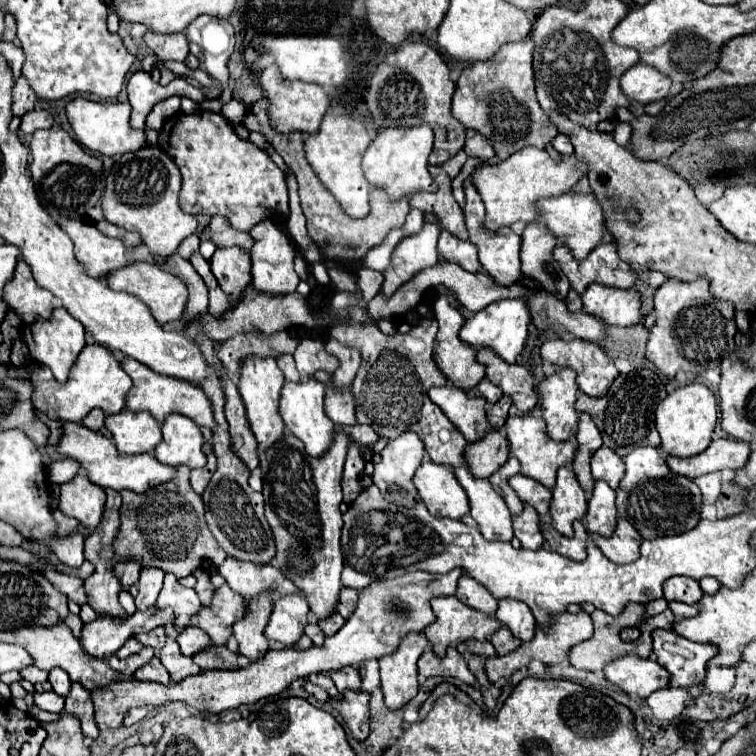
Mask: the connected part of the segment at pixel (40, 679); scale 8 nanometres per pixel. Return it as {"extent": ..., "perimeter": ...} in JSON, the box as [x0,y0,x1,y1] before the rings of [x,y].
{"extent":[21,666,47,684],"perimeter":[[[27,666],[21,670],[21,678],[29,680],[31,684],[43,684],[47,680],[47,672],[39,670],[37,666]]]}

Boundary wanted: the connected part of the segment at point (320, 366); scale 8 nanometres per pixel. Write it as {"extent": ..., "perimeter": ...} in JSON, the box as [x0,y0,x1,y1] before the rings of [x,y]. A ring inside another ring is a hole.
{"extent":[293,338,339,378],"perimeter":[[[311,338],[301,340],[293,356],[295,356],[297,370],[303,378],[313,376],[317,370],[325,370],[333,374],[335,368],[339,366],[339,360],[325,350],[325,344],[321,340],[311,340]]]}

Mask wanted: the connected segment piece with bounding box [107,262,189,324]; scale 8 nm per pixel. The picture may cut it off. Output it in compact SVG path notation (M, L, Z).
M135 262L135 264L129 264L127 268L121 268L121 270L115 270L111 272L111 276L107 276L107 282L111 288L115 290L123 290L127 294L133 294L137 296L139 300L143 300L153 318L159 322L159 324L167 324L167 322L175 322L183 316L185 312L185 304L187 304L187 286L183 280L179 280L179 276L175 274L169 274L165 270L161 270L159 266L155 264L145 264L145 262Z

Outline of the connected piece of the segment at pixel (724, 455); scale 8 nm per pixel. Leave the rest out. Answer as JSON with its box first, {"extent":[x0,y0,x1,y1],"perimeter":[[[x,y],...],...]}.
{"extent":[667,438,751,478],"perimeter":[[[719,438],[713,440],[711,446],[697,456],[691,458],[667,456],[667,464],[675,474],[697,478],[725,468],[739,470],[741,466],[745,466],[749,454],[751,454],[751,444],[741,440],[731,440],[731,438]]]}

